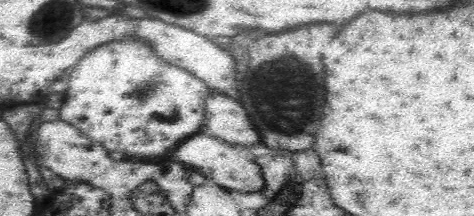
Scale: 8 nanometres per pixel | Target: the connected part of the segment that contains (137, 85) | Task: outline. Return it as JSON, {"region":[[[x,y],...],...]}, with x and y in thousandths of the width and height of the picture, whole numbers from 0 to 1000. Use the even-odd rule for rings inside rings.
{"region":[[[257,176],[200,218],[150,319],[139,486],[124,505],[124,551],[162,588],[230,704],[257,699],[270,722],[291,718],[291,736],[333,736],[333,718],[350,718],[401,625],[432,597],[439,523],[430,477],[447,421],[426,366],[342,273],[308,185]]]}

